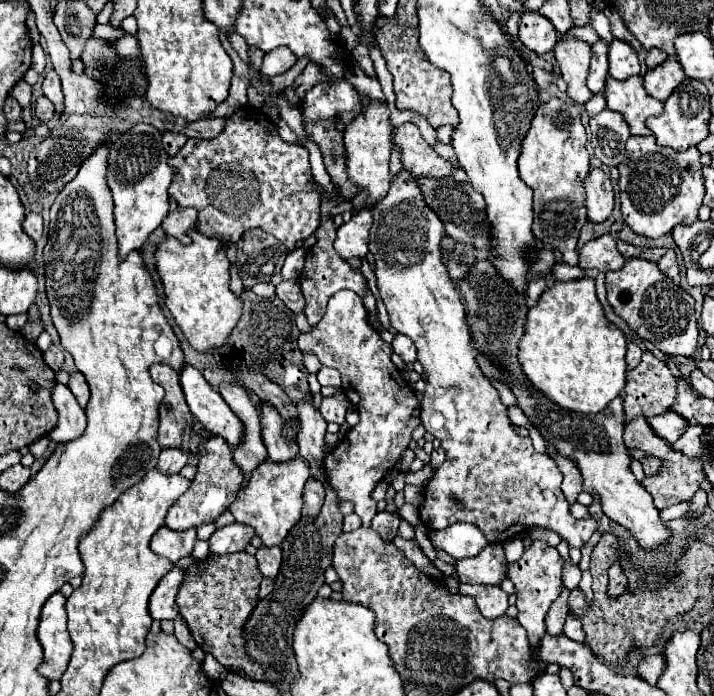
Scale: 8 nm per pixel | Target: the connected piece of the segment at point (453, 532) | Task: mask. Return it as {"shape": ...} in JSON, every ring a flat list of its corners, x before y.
{"shape":[[453,524,445,530,433,532,429,538,435,548,443,548,455,560,477,556,487,546,483,532,473,524]]}

